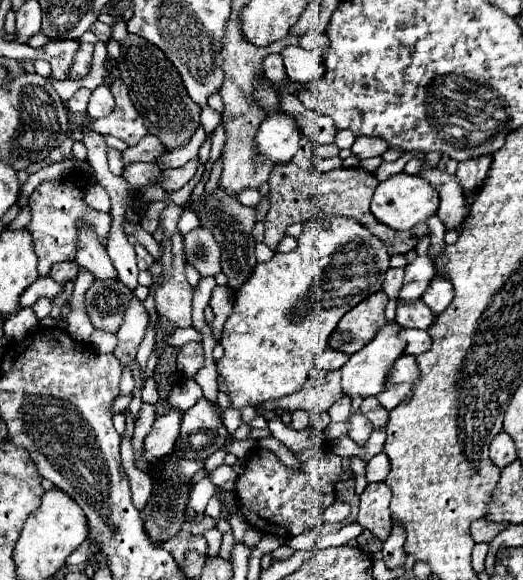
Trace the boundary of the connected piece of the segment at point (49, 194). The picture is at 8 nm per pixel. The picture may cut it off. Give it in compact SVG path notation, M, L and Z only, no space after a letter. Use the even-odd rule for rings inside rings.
M77 172L59 178L55 182L41 182L35 192L29 198L29 210L31 210L31 222L27 224L27 230L33 238L33 248L37 254L37 270L39 276L49 276L51 266L55 262L65 262L65 260L75 260L75 252L79 248L79 240L77 240L77 232L81 224L87 224L95 230L101 246L107 244L107 236L109 236L109 226L111 226L111 216L105 212L97 212L91 206L85 204L83 200L83 190L89 184L89 176L81 172L81 176Z

